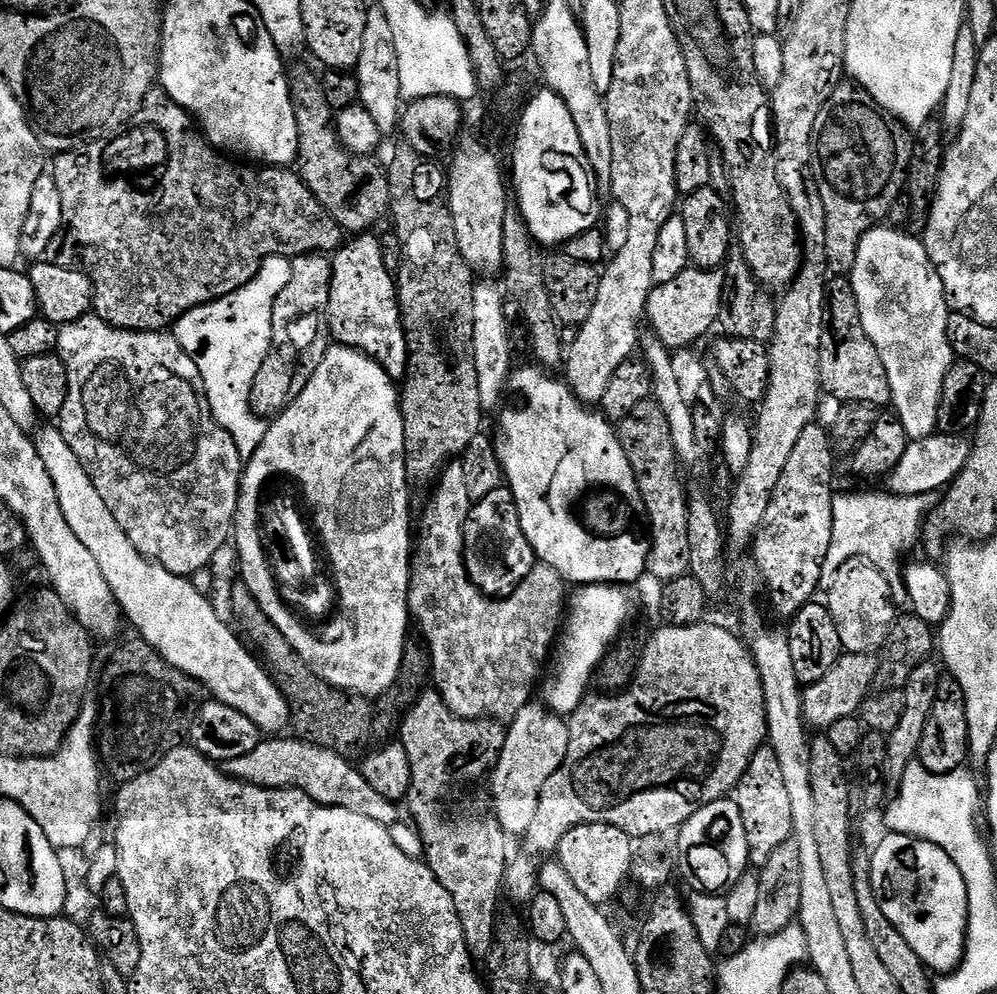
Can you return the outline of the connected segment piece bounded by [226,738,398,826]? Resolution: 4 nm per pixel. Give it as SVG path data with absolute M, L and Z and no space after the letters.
M264 738L250 754L226 764L228 775L247 784L257 784L263 788L297 788L314 802L331 808L350 810L362 814L362 818L374 818L374 822L389 826L397 823L397 805L378 794L370 782L361 774L359 767L351 759L340 756L334 760L334 750L321 748L313 742L303 744L300 740L280 740L284 738Z

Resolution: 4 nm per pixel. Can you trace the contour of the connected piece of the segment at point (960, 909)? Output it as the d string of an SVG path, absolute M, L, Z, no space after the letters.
M889 834L878 850L870 856L872 861L872 891L882 906L882 914L910 942L910 950L918 954L920 963L929 969L937 968L940 974L948 974L959 968L964 959L965 940L968 937L968 887L962 870L934 842L917 840L914 836Z

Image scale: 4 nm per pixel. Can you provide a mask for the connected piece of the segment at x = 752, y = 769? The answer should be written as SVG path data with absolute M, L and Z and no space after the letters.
M771 746L762 747L749 762L743 775L735 782L737 782L735 811L746 826L748 851L753 861L764 862L793 834L789 791L786 790L775 750Z

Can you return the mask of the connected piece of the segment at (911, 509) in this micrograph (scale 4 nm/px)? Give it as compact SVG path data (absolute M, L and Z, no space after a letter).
M943 491L908 496L885 495L848 494L833 501L834 530L831 531L830 550L824 560L827 571L839 571L845 564L863 558L893 580L901 575L899 560L902 550L912 547L917 540L919 542L924 521L941 504Z

